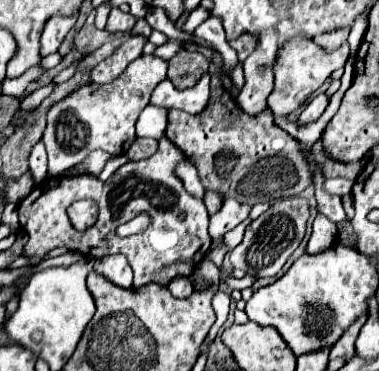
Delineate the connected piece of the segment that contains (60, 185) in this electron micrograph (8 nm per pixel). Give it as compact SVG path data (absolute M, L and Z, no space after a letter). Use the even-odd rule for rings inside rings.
M164 136L160 138L158 150L150 158L126 162L106 182L102 182L98 176L56 176L56 180L44 180L18 204L20 226L28 234L24 254L44 256L46 252L60 246L92 258L124 254L134 270L134 288L150 282L168 286L168 282L178 276L190 276L208 254L212 240L208 236L208 210L204 202L192 198L184 190L182 180L176 176L176 168L182 162L192 164L192 160L188 160L186 154ZM84 198L96 202L98 220L86 232L78 232L72 228L66 216L66 208L72 202ZM142 210L150 212L152 226L146 228L146 232L120 238L116 228L132 220ZM180 212L186 212L184 222L178 220Z

